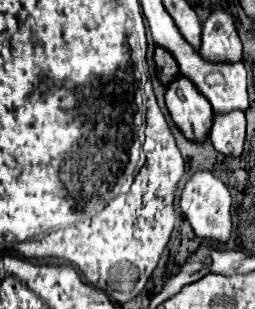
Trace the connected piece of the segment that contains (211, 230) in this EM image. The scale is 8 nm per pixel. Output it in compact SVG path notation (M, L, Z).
M198 170L190 176L190 180L184 184L184 190L180 194L180 210L192 224L196 236L204 240L216 240L224 244L230 238L230 228L232 228L232 218L230 218L230 192L226 184L216 178L210 170Z

